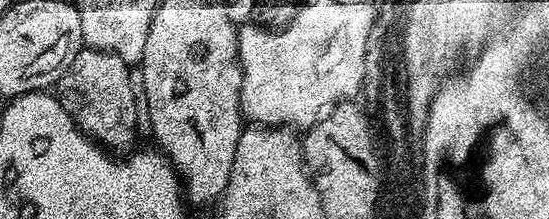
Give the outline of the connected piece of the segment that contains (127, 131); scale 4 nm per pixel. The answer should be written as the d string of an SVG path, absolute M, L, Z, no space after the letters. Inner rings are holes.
M84 48L68 64L56 87L56 97L64 112L72 116L87 138L93 138L110 152L129 151L138 134L140 115L136 112L136 96L132 96L130 72L131 67L112 52Z

